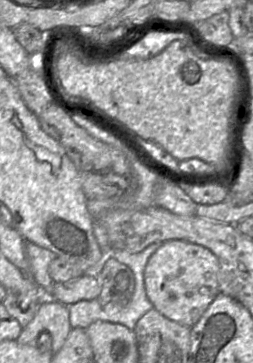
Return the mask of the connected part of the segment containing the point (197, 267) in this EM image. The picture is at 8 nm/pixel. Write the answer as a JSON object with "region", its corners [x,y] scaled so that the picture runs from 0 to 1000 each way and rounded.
{"region":[[[664,661],[593,705],[569,741],[577,813],[648,873],[759,901],[870,807],[866,719],[818,683],[723,661]]]}

